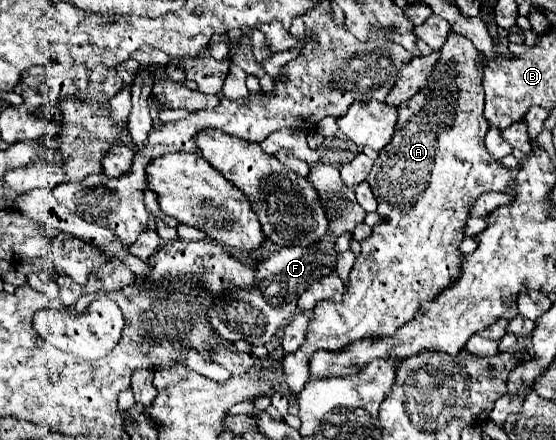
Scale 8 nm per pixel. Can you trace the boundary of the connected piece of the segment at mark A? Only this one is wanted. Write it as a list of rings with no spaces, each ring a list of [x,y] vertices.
[[[449,33],[441,47],[441,57],[429,75],[427,89],[415,99],[399,105],[397,131],[391,143],[379,153],[369,173],[371,191],[379,203],[379,223],[373,227],[373,235],[361,243],[361,255],[357,257],[349,287],[341,303],[319,301],[313,309],[315,317],[309,323],[307,335],[299,351],[285,355],[281,361],[283,381],[289,387],[291,397],[297,397],[309,379],[309,359],[315,351],[341,351],[347,345],[361,339],[391,337],[401,325],[411,321],[423,301],[437,297],[449,283],[459,277],[463,227],[469,219],[469,209],[485,191],[511,193],[513,173],[495,161],[485,149],[485,133],[489,125],[483,117],[483,63],[477,59],[477,49],[461,35]]]

